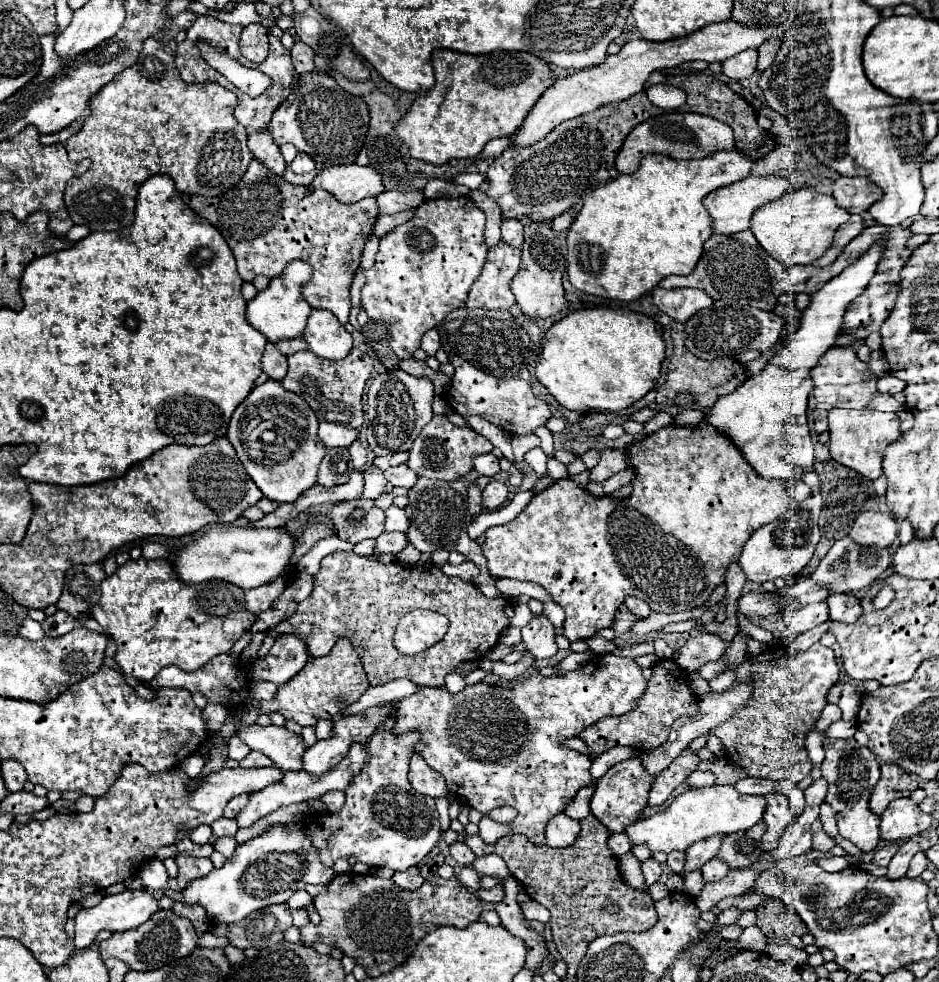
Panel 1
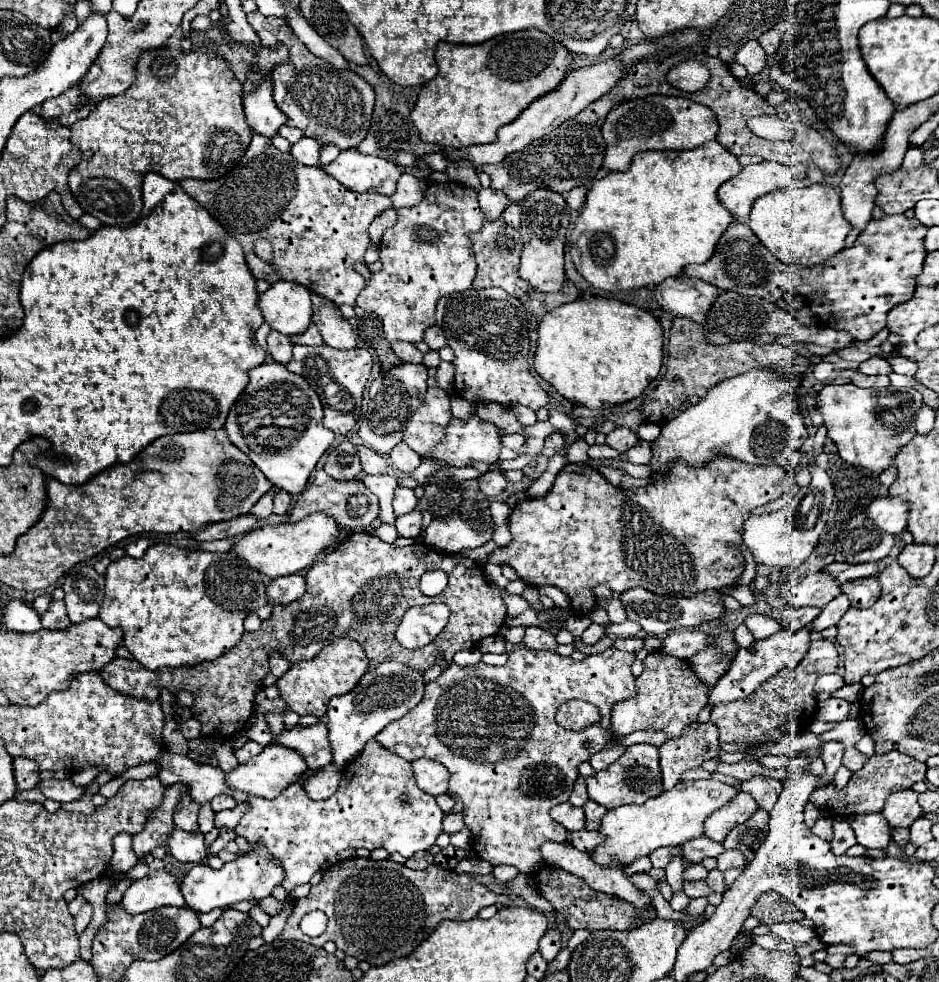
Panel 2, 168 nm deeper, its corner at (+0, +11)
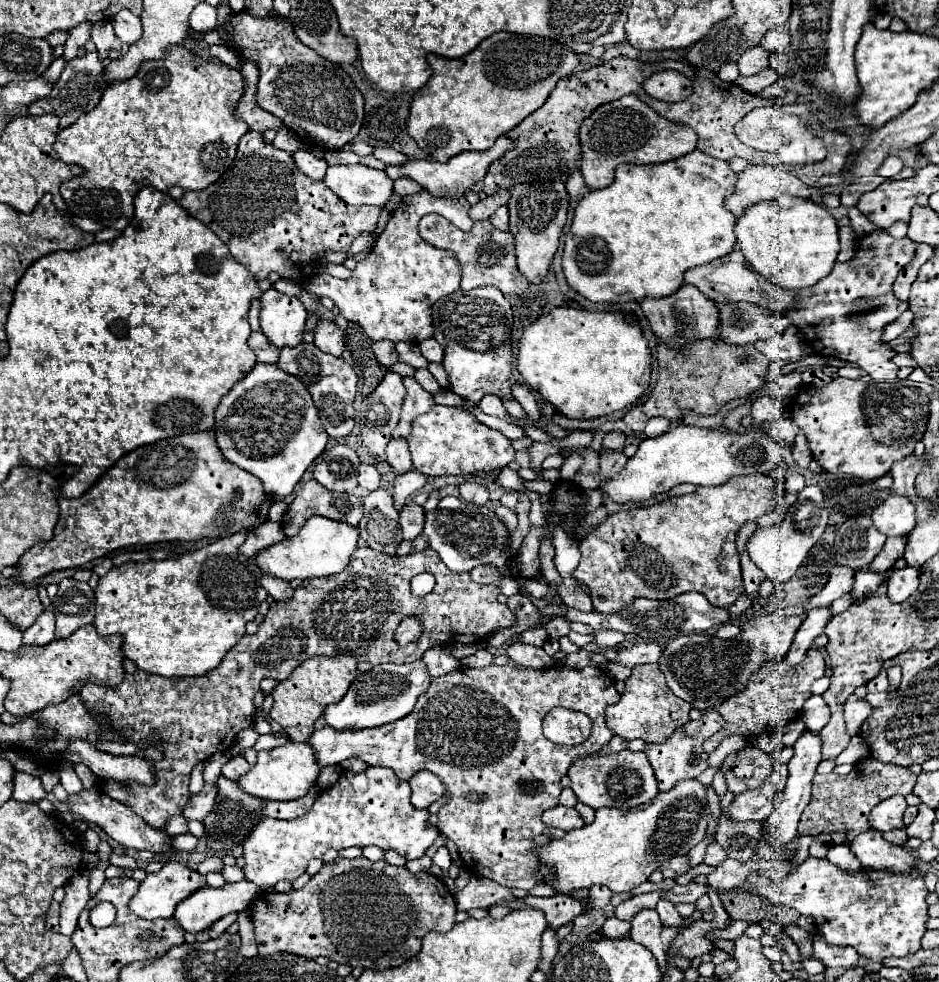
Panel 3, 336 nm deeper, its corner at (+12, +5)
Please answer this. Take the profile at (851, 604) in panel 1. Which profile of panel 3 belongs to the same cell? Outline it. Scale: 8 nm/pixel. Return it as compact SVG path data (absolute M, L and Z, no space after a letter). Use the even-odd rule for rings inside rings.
M868 567L860 569L860 571L854 575L854 587L852 587L852 591L850 591L854 603L856 603L856 601L862 601L862 599L866 599L870 593L874 593L884 579L886 579L886 575L872 573Z

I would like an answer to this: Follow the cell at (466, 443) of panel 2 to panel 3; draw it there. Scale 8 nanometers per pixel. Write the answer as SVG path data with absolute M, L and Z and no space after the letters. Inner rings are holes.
M436 405L426 415L414 419L408 445L414 469L422 475L468 475L472 471L494 471L506 467L514 459L510 439L500 431L478 423L472 413L444 405Z

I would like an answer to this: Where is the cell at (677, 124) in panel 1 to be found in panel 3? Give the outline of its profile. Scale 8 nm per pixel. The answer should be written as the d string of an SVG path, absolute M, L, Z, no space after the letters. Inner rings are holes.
M626 95L598 107L580 127L582 165L580 171L590 189L608 187L620 163L666 163L696 149L698 135L688 125L672 123L660 117L636 95Z

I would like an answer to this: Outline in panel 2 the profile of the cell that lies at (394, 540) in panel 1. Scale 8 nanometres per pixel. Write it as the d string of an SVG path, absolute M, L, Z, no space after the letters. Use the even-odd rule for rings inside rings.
M414 509L414 511L398 517L396 529L398 529L400 537L418 537L420 529L422 529L422 513L418 509Z

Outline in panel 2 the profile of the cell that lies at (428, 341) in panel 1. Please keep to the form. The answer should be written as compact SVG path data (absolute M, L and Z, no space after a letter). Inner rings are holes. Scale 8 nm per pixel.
M430 327L430 329L426 329L426 333L424 333L424 343L430 347L430 349L434 349L434 351L438 351L438 349L442 349L444 345L446 345L446 337L444 337L444 331L440 329L440 327Z

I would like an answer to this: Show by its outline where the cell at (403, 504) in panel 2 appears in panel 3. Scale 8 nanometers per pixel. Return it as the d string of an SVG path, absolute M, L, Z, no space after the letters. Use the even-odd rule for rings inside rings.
M408 471L404 475L398 475L394 481L394 505L398 507L398 511L402 509L404 501L410 499L418 489L422 489L426 485L426 477L422 473L416 471Z

